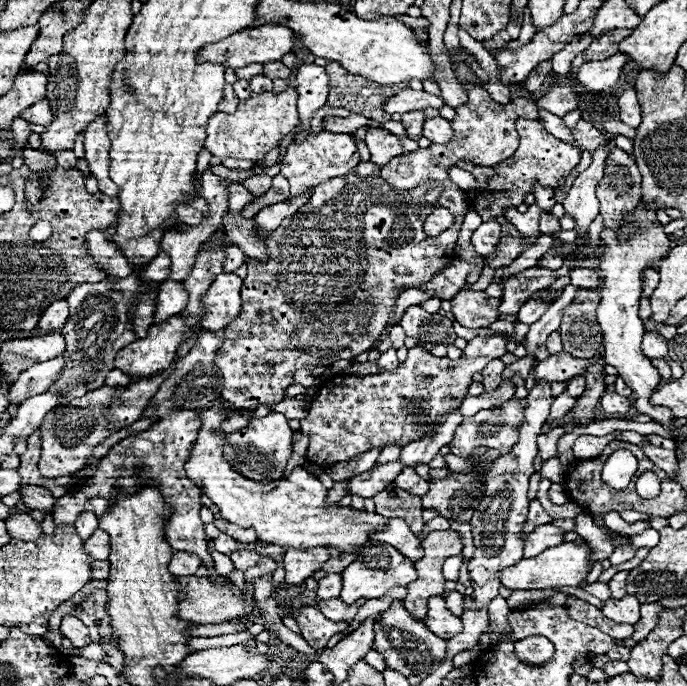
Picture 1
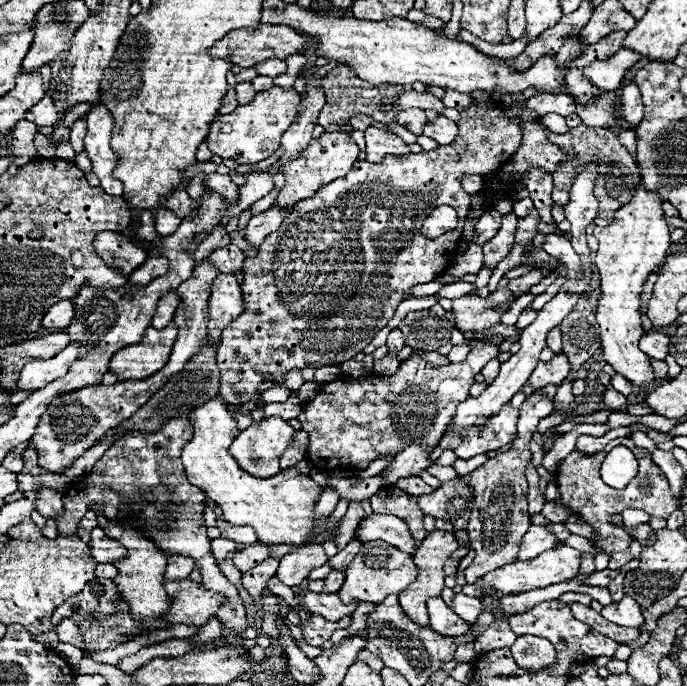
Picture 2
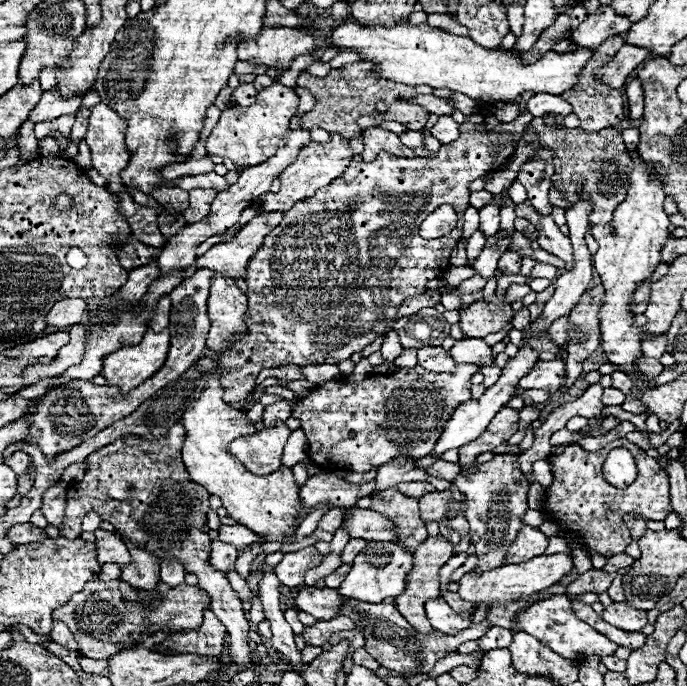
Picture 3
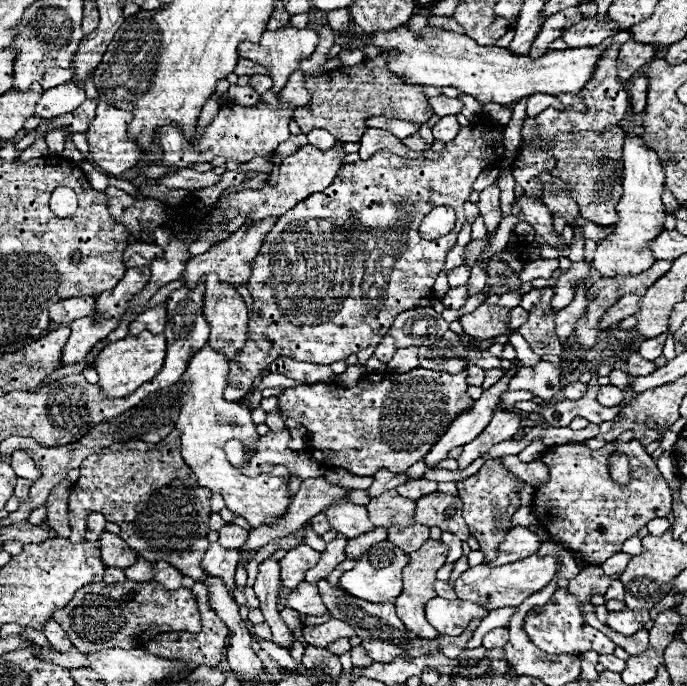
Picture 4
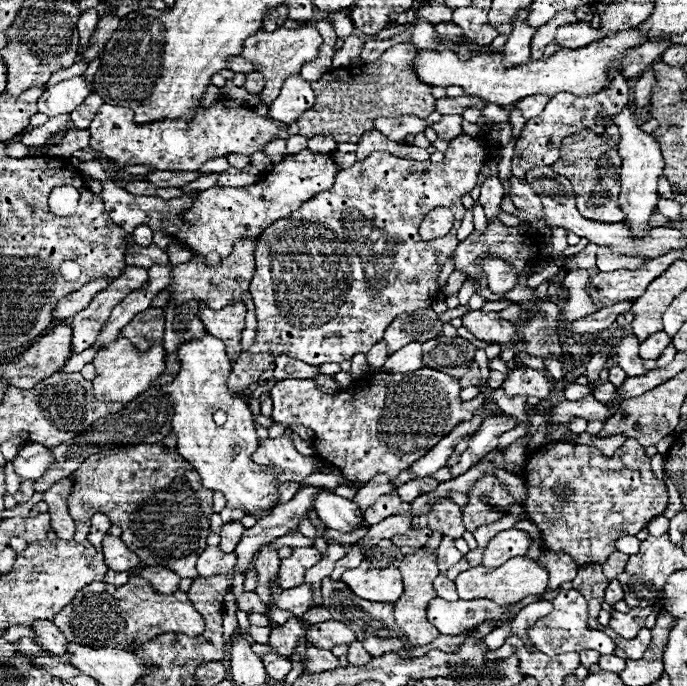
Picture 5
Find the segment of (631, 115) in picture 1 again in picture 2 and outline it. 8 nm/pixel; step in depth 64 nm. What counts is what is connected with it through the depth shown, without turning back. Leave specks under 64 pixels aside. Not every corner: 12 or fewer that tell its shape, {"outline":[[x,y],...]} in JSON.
{"outline":[[636,84],[622,88],[622,118],[640,124],[644,106]]}

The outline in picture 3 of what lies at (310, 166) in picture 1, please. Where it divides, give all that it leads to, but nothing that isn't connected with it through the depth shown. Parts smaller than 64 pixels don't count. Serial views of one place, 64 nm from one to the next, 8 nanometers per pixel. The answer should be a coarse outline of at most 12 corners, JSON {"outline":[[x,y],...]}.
{"outline":[[344,136],[310,142],[264,194],[264,212],[288,212],[344,174]]}

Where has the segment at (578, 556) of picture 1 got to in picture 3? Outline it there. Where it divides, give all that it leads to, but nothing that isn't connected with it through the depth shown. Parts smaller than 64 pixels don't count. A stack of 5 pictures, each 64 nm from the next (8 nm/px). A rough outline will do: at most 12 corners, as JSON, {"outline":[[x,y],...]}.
{"outline":[[572,552],[542,554],[464,574],[458,594],[474,604],[518,600],[558,584]]}

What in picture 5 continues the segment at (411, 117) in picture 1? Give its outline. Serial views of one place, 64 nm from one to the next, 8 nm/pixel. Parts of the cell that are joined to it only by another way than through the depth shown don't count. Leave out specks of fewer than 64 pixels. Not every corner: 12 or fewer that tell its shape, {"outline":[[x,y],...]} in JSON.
{"outline":[[416,48],[310,82],[300,134],[356,144],[378,116],[434,112]]}

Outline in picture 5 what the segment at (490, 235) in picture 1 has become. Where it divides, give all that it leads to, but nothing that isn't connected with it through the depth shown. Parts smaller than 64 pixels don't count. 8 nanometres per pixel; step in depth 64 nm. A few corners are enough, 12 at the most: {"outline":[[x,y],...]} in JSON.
{"outline":[[488,178],[480,188],[478,202],[486,218],[494,220],[500,214],[504,196],[498,178]]}

